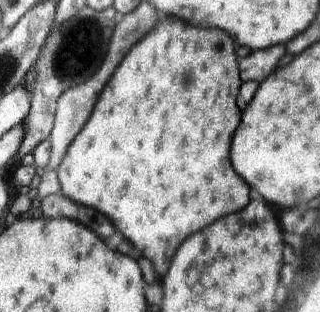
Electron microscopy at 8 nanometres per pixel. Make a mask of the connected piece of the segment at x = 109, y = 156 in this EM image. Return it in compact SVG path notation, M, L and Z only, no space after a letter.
M164 17L162 21L158 21L154 31L156 33L148 33L144 39L140 39L126 53L120 67L112 75L112 79L108 81L106 89L102 89L88 123L82 127L82 130L70 143L61 165L55 171L61 186L61 193L64 196L68 196L75 203L85 204L87 207L98 207L98 211L102 211L104 215L110 215L110 219L114 219L114 223L118 223L118 231L122 231L122 235L128 241L132 241L132 245L144 257L148 257L152 261L158 275L164 275L168 271L170 259L176 253L176 249L180 247L180 243L188 235L206 227L206 223L214 223L220 217L242 211L250 201L250 197L248 197L250 189L248 189L246 181L232 169L232 163L230 163L230 141L232 141L234 131L240 125L240 111L236 107L236 99L238 99L238 87L242 83L234 39L226 31L192 27L192 25L188 25L180 19L174 19L174 17Z

